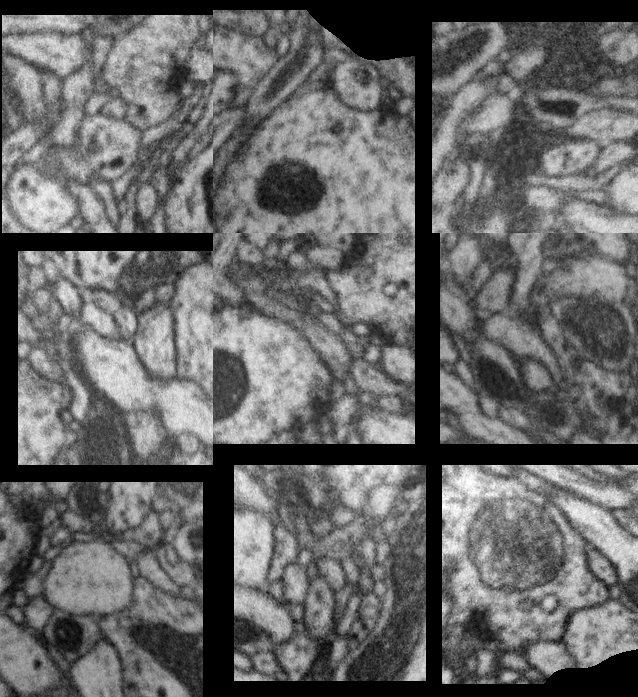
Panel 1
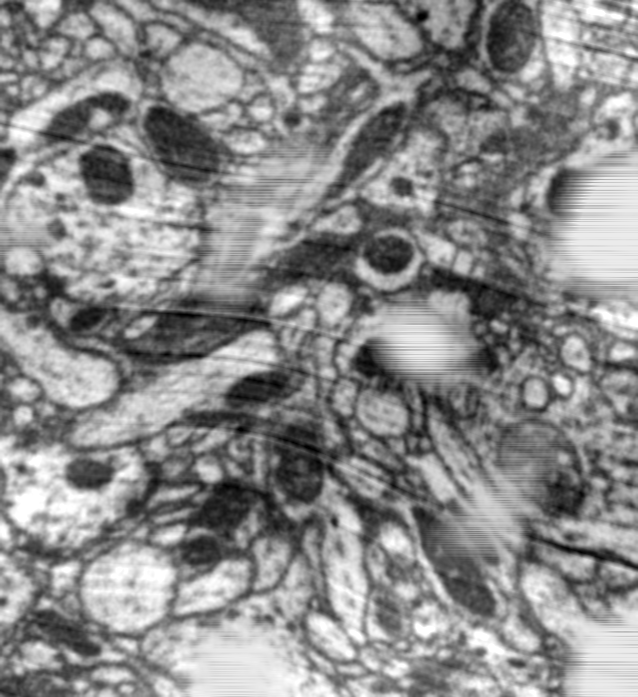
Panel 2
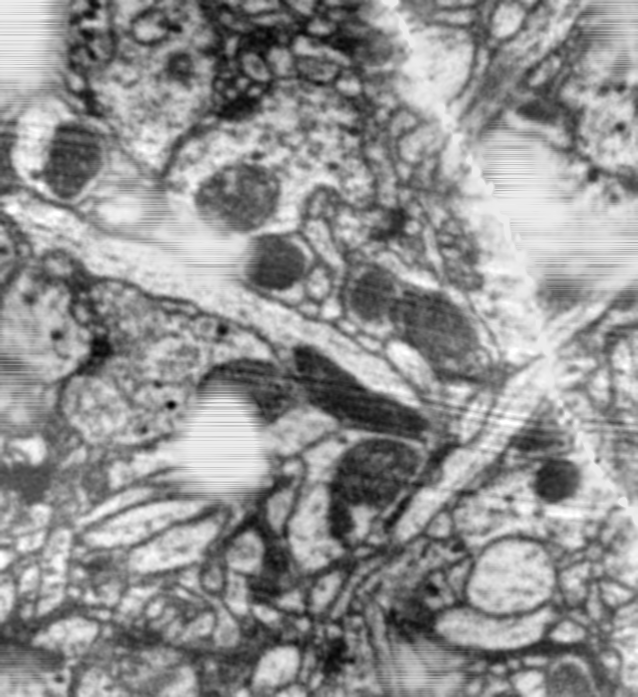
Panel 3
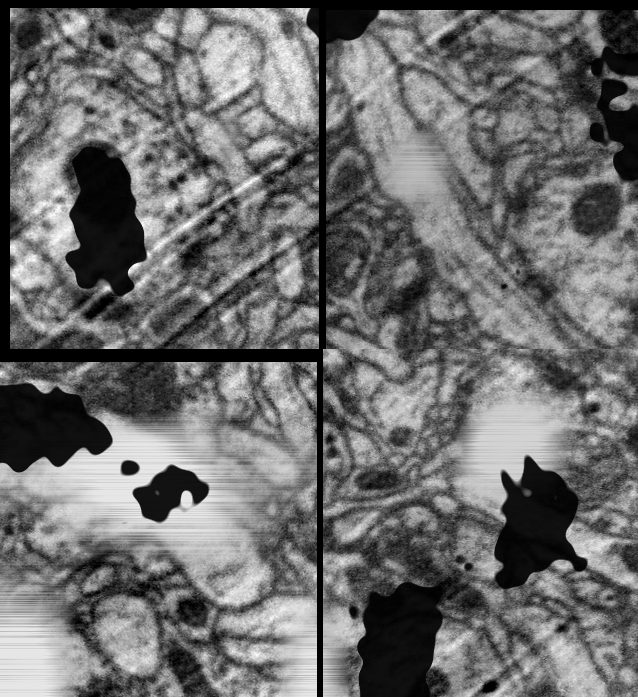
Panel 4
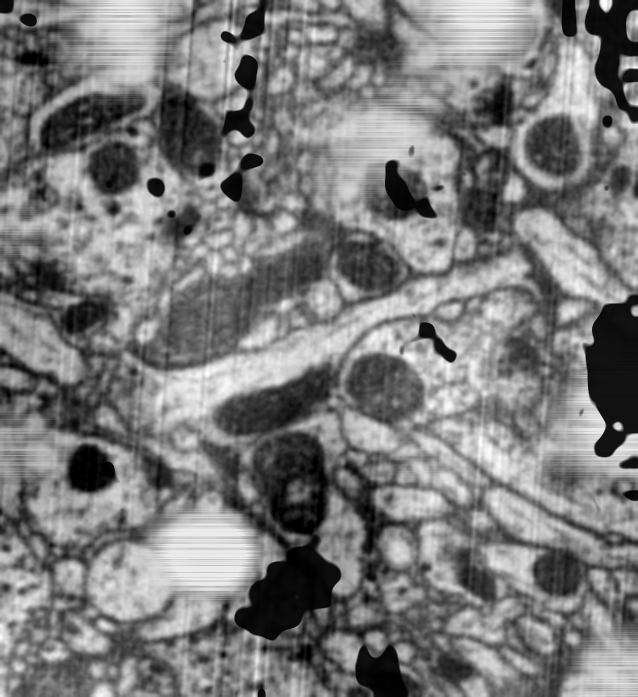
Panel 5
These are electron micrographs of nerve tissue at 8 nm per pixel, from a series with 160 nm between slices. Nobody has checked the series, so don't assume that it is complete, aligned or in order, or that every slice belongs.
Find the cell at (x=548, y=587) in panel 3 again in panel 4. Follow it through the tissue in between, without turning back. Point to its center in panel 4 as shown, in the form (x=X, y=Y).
(x=127, y=628)

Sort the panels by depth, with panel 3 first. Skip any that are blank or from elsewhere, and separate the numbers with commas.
3, 5, 2, 1, 4

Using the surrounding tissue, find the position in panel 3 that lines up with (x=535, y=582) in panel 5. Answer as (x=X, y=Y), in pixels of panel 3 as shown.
(x=109, y=579)

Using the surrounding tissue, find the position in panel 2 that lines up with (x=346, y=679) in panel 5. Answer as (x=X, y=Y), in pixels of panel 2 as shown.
(x=353, y=686)

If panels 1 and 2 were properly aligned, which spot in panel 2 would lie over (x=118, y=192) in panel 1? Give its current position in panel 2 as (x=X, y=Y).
(x=554, y=79)

